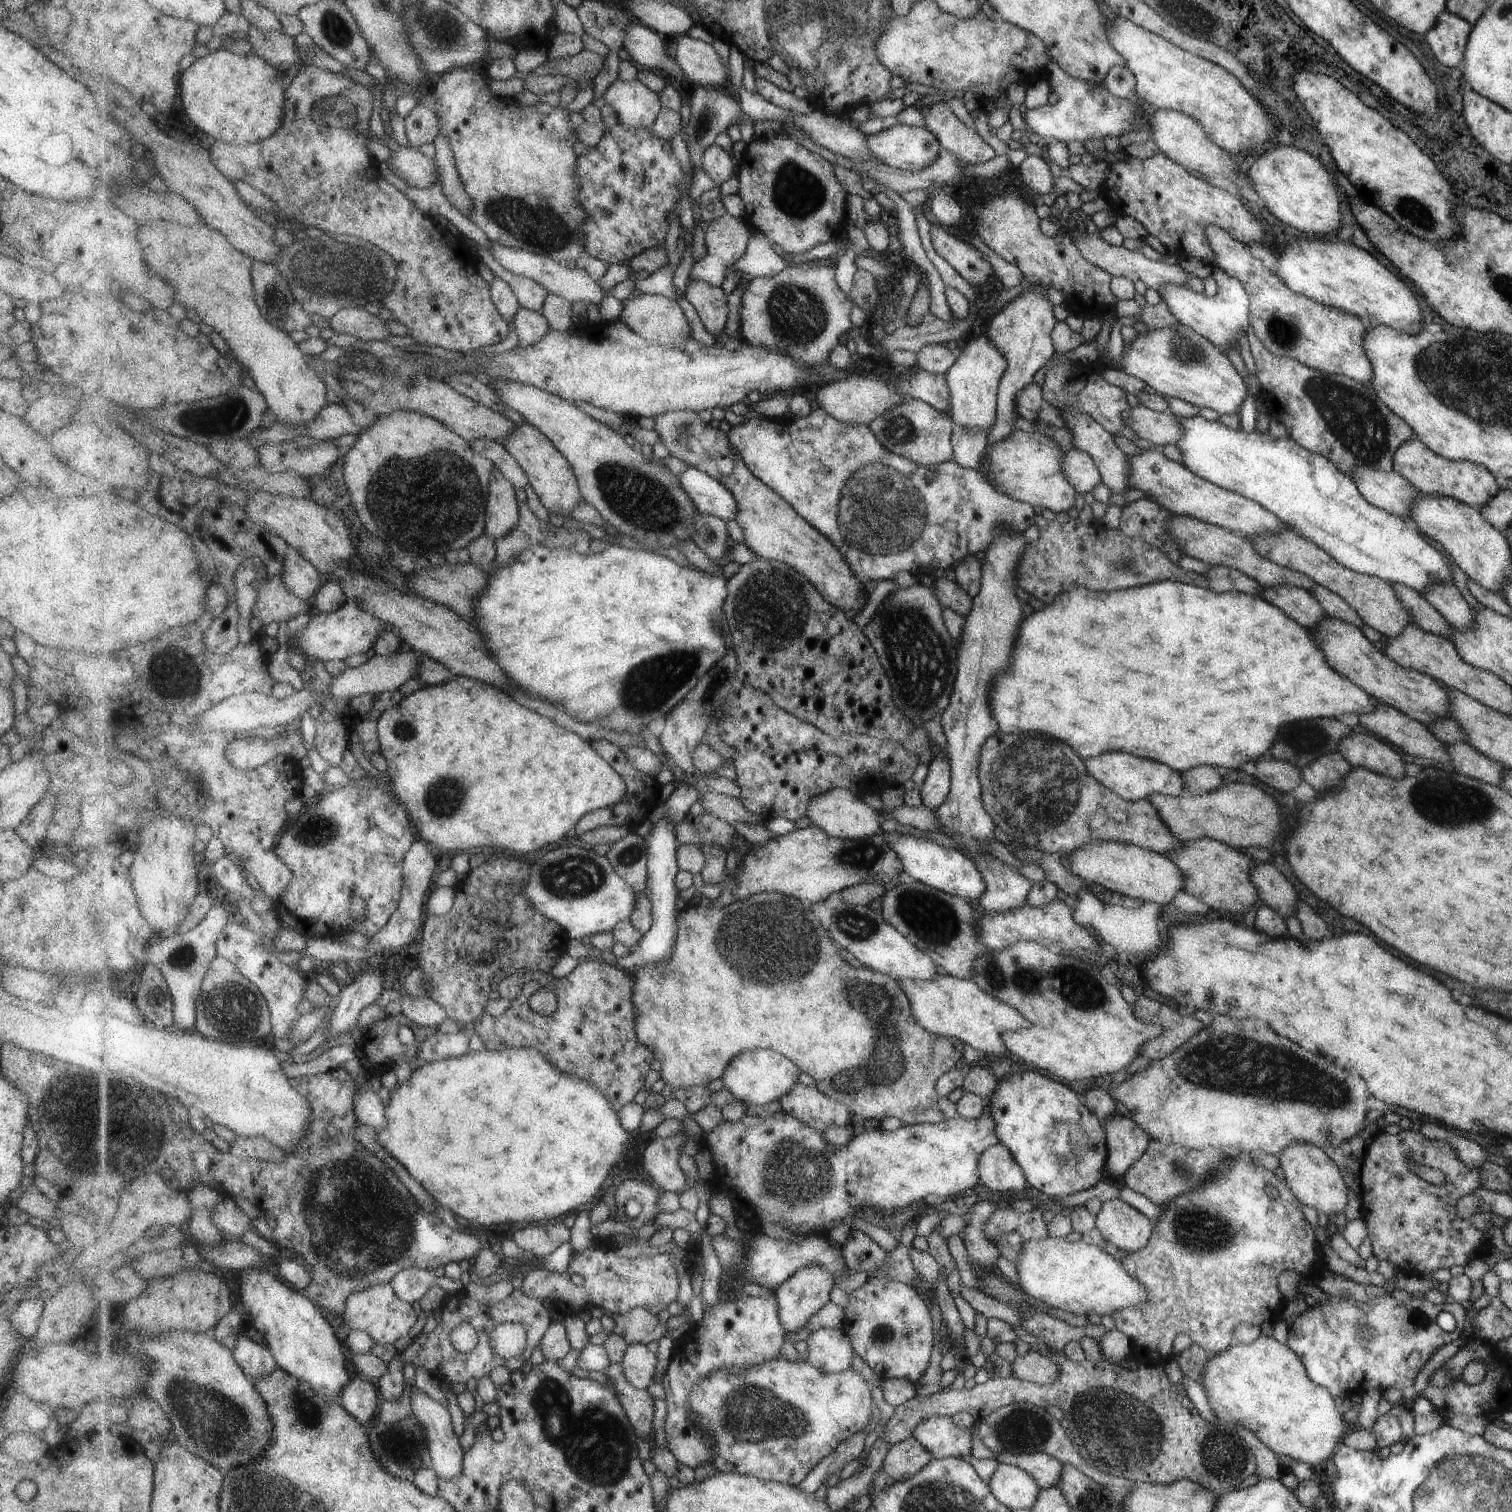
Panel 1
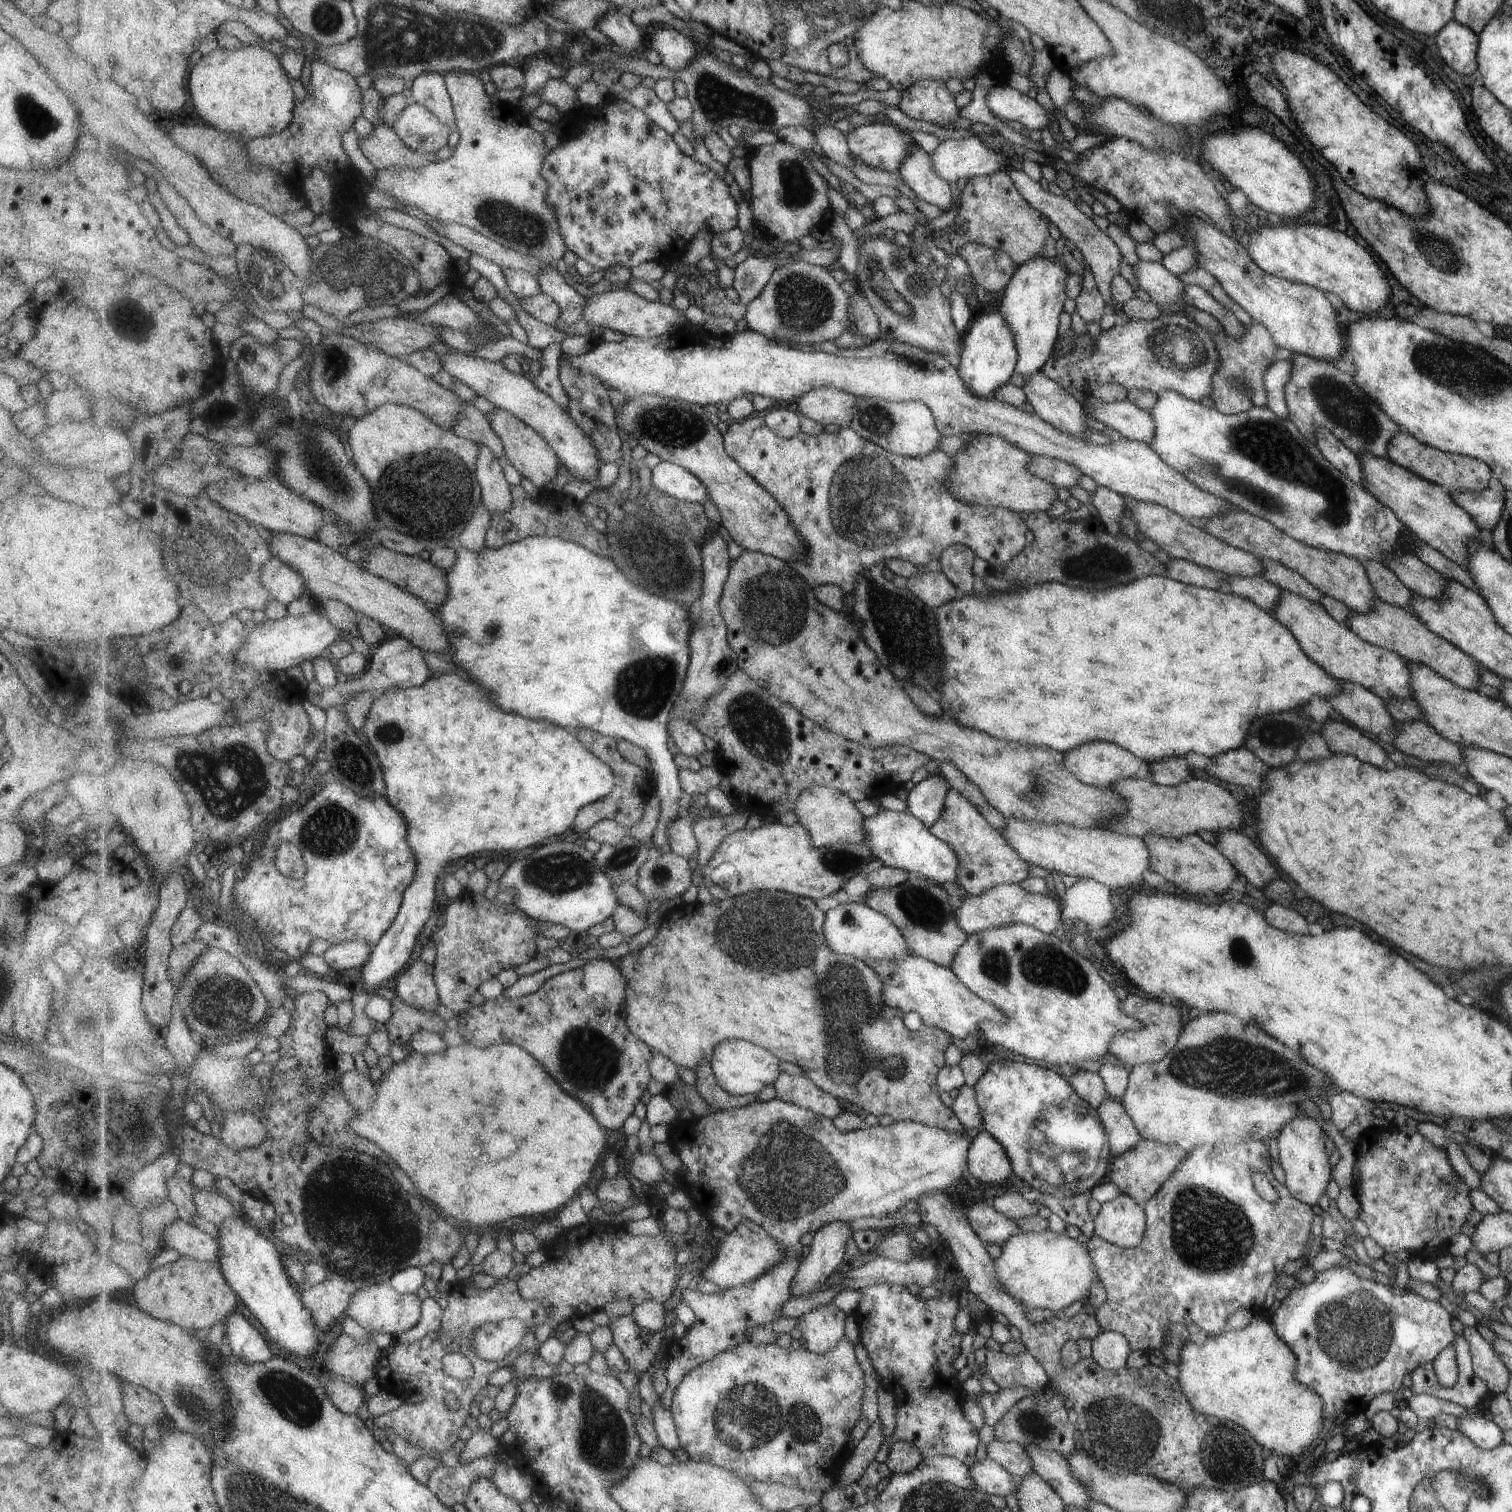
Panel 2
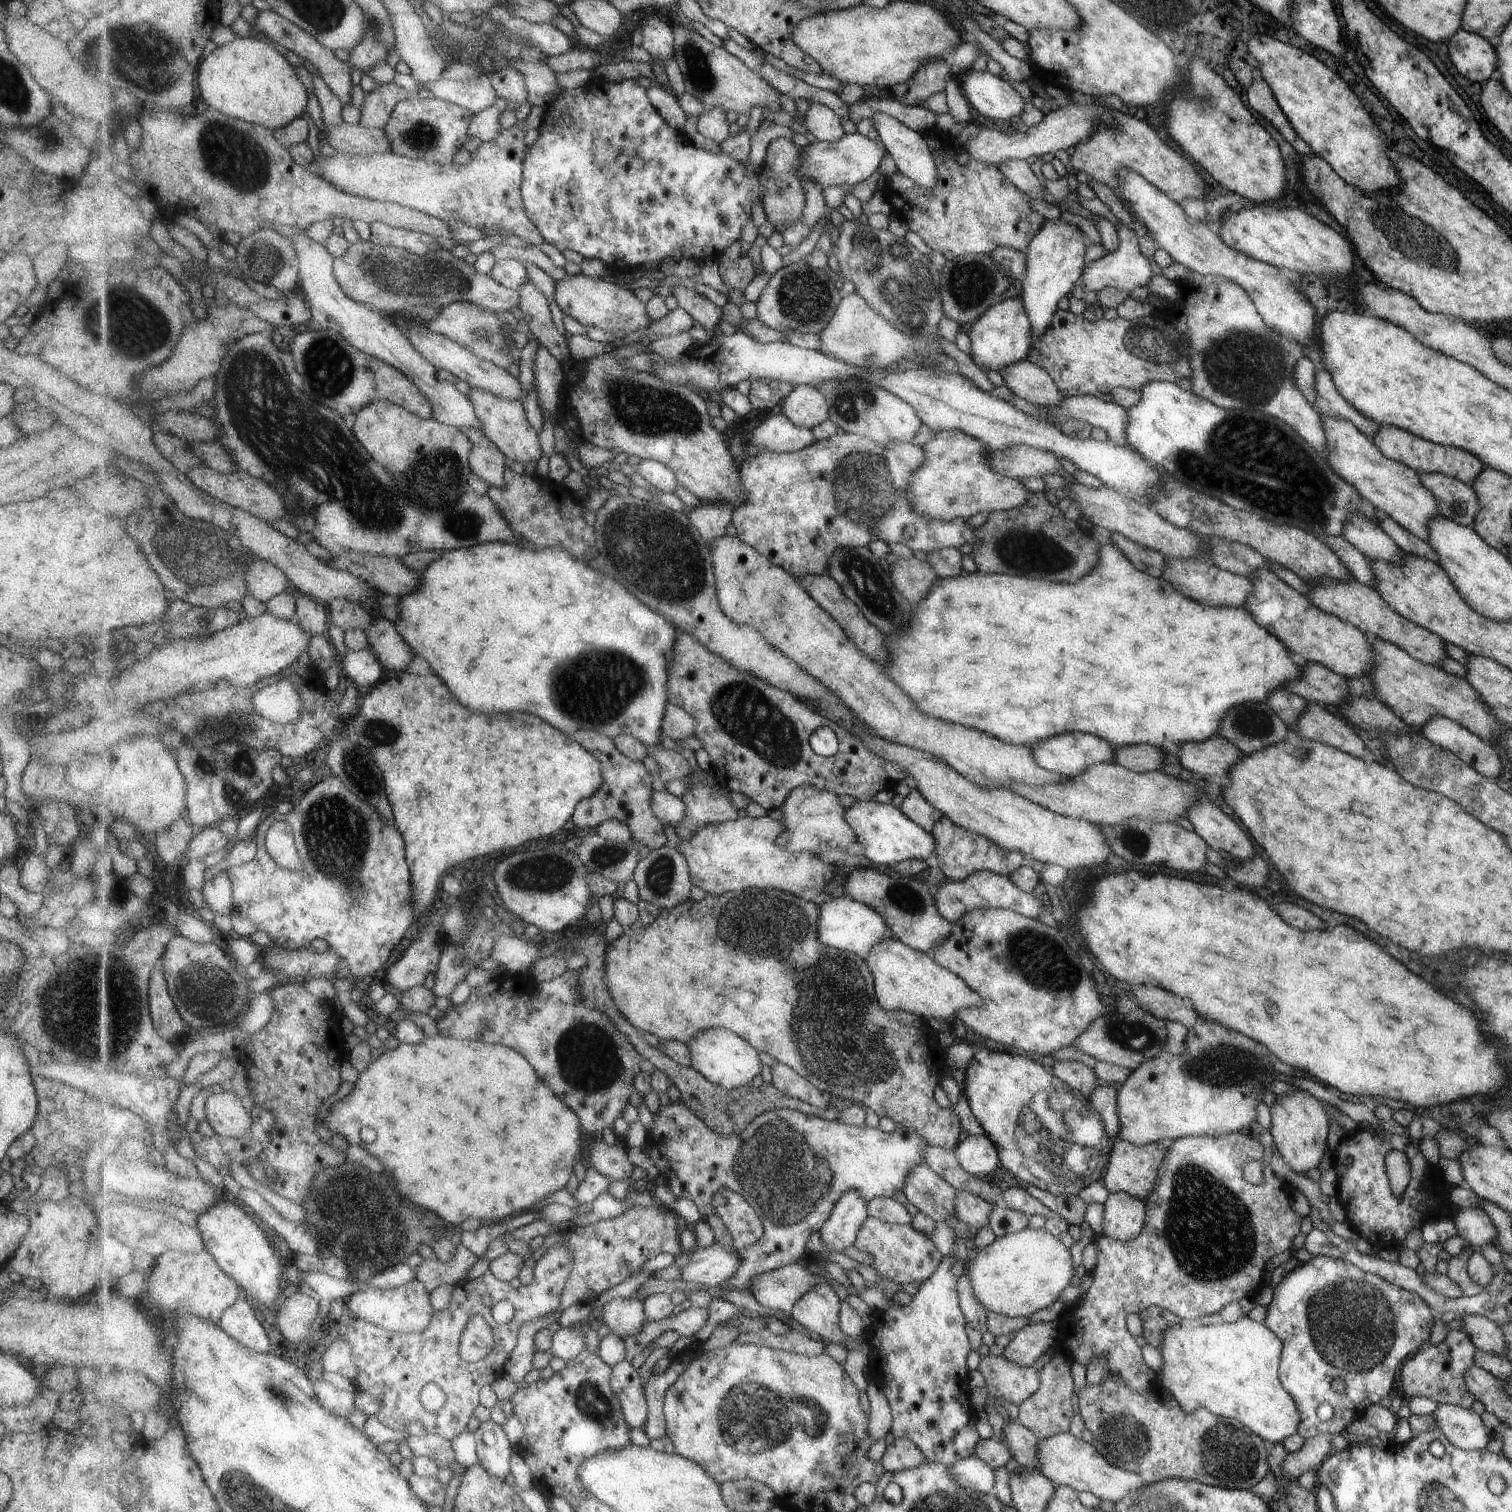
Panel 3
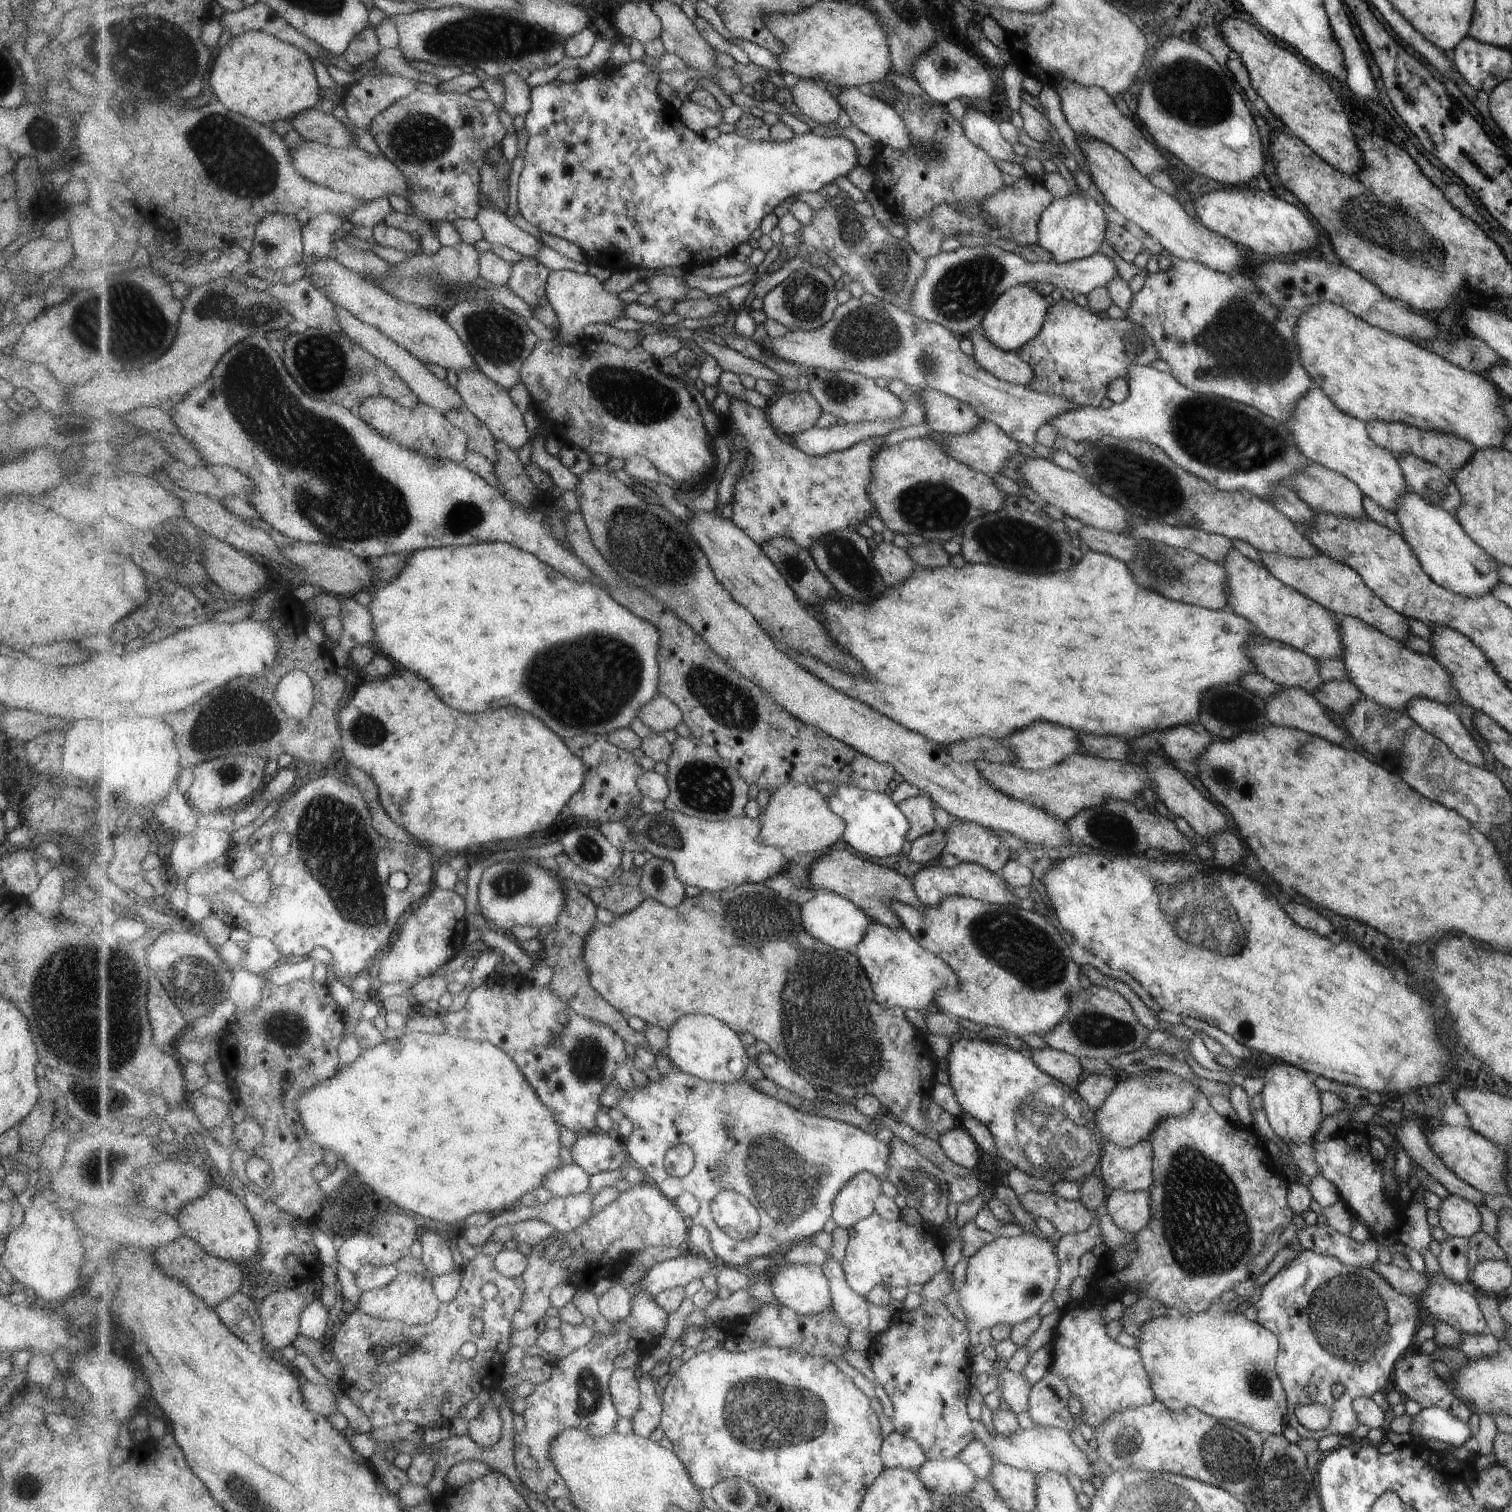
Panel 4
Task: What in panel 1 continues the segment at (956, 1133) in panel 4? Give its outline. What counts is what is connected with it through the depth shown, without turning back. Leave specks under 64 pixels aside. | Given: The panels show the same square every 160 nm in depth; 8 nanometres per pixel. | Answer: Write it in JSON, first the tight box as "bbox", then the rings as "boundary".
{"bbox":[977,1142,1029,1193],"boundary":[[[999,1142],[982,1150],[977,1172],[979,1184],[999,1193],[1018,1191],[1029,1186],[1012,1154]]]}

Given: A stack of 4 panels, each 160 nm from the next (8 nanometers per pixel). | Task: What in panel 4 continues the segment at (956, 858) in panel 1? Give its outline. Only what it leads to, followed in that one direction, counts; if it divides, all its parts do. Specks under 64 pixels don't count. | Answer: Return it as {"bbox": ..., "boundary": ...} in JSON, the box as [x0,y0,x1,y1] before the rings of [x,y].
{"bbox":[829,784,910,858],"boundary":[[[841,784],[835,792],[837,794],[831,796],[829,804],[831,804],[831,810],[847,822],[847,830],[843,834],[843,841],[845,843],[848,843],[861,855],[873,858],[885,858],[901,852],[904,853],[907,850],[910,844],[910,821],[907,820],[902,809],[899,808],[898,804],[895,804],[895,800],[889,794],[885,794],[885,792],[865,791],[863,788],[859,788],[859,786],[853,786],[853,784]]]}

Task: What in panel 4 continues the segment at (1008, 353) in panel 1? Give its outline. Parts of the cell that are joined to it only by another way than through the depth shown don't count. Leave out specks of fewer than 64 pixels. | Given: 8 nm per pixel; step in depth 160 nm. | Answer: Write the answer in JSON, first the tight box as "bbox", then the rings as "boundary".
{"bbox":[1037,193,1106,264],"boundary":[[[1089,193],[1067,194],[1065,198],[1055,198],[1051,205],[1039,216],[1037,246],[1051,254],[1053,264],[1067,264],[1097,253],[1104,240],[1106,216],[1103,208],[1090,197]]]}

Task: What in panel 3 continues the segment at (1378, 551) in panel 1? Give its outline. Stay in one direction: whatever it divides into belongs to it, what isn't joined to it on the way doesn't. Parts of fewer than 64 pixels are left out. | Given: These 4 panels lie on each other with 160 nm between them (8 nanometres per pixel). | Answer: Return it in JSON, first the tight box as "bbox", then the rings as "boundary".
{"bbox":[1125,382,1377,536],"boundary":[[[1147,382],[1140,392],[1141,400],[1127,409],[1125,443],[1175,482],[1211,496],[1230,508],[1255,513],[1271,524],[1301,528],[1315,536],[1341,536],[1343,524],[1351,512],[1361,514],[1365,520],[1377,520],[1377,516],[1367,516],[1367,512],[1359,508],[1361,494],[1357,488],[1343,480],[1331,464],[1327,464],[1323,454],[1276,417],[1255,410],[1223,410],[1171,382]]]}

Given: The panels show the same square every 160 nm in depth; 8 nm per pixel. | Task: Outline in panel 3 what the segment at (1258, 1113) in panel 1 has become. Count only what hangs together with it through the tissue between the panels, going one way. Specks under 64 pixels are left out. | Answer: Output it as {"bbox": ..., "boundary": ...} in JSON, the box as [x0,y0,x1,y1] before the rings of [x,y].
{"bbox":[1117,1017,1278,1145],"boundary":[[[1199,1017],[1197,1024],[1187,1029],[1185,1038],[1183,1038],[1183,1044],[1185,1044],[1185,1050],[1181,1054],[1171,1054],[1171,1052],[1163,1050],[1157,1057],[1153,1057],[1133,1069],[1125,1082],[1117,1088],[1119,1121],[1122,1122],[1122,1127],[1119,1128],[1118,1139],[1131,1142],[1131,1144],[1135,1145],[1145,1145],[1157,1141],[1167,1141],[1170,1143],[1174,1140],[1179,1140],[1179,1138],[1185,1138],[1185,1136],[1221,1136],[1221,1134],[1233,1134],[1233,1132],[1241,1130],[1242,1127],[1249,1128],[1251,1122],[1257,1120],[1255,1103],[1260,1101],[1260,1097],[1266,1090],[1269,1090],[1269,1085],[1277,1080],[1274,1074],[1278,1072],[1271,1064],[1271,1061],[1277,1060],[1277,1058],[1269,1056],[1269,1052],[1265,1050],[1265,1046],[1253,1042],[1251,1038],[1247,1038],[1247,1036],[1243,1036],[1239,1032],[1229,1030],[1229,1028],[1225,1028],[1219,1022],[1204,1020],[1203,1017]]]}

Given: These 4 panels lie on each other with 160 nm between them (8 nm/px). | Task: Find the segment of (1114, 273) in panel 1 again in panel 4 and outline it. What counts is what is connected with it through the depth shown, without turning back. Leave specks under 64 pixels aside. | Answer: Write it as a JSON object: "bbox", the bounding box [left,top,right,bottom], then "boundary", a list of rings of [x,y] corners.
{"bbox":[959,108,1015,164],"boundary":[[[967,108],[959,121],[963,132],[971,144],[983,149],[993,160],[1001,160],[1013,164],[1015,152],[999,134],[998,124],[973,108]]]}

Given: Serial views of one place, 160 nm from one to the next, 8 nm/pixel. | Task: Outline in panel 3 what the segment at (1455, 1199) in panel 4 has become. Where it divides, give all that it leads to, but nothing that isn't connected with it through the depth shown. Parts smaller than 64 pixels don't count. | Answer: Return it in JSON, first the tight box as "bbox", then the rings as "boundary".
{"bbox":[1452,1208,1498,1248],"boundary":[[[1463,1208],[1452,1217],[1457,1235],[1469,1242],[1471,1247],[1479,1248],[1483,1244],[1494,1244],[1498,1229],[1487,1212],[1480,1208]]]}

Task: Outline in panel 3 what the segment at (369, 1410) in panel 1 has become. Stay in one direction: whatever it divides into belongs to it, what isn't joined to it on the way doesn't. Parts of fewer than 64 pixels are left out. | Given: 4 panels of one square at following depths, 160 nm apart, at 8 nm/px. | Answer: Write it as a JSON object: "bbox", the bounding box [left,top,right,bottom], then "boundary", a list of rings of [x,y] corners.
{"bbox":[314,1379,356,1417],"boundary":[[[321,1379],[315,1381],[314,1384],[316,1396],[326,1410],[345,1417],[355,1410],[356,1392],[343,1390]]]}

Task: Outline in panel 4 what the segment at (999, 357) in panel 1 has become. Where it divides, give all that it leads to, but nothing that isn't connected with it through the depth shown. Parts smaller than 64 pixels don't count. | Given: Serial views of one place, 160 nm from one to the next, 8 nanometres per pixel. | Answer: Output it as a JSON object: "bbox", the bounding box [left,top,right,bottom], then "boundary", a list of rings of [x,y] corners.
{"bbox":[979,285,1048,352],"boundary":[[[1025,285],[1007,288],[995,300],[995,303],[990,307],[990,310],[979,325],[983,338],[987,342],[991,342],[995,348],[1005,350],[1005,352],[1016,352],[1017,348],[1021,348],[1023,344],[1034,339],[1042,329],[1048,308],[1044,296],[1041,295]]]}

